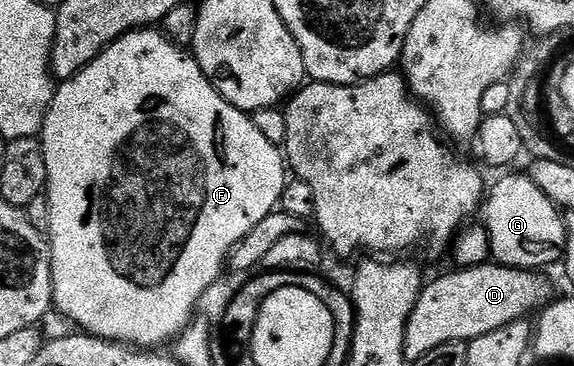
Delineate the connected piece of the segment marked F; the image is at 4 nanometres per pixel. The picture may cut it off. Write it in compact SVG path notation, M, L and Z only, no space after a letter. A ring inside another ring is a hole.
M160 29L128 31L118 41L111 43L94 62L87 63L73 79L63 80L55 88L52 104L49 105L44 118L42 142L46 153L46 169L48 170L48 185L46 188L48 196L48 229L46 238L52 252L52 302L55 310L61 311L81 332L94 335L98 339L111 339L113 343L126 343L137 349L160 349L163 348L163 343L171 344L175 337L182 334L184 327L191 323L193 316L197 314L196 302L203 297L204 291L210 290L215 285L216 278L223 271L226 271L228 254L232 252L234 245L238 245L238 241L242 241L242 237L246 237L246 233L250 233L250 229L254 229L254 225L258 225L258 221L262 221L262 217L266 217L271 211L279 208L280 198L284 192L286 182L286 156L283 150L277 144L266 141L266 137L262 137L262 132L258 129L258 125L254 125L251 114L238 110L220 96L218 89L214 89L214 85L206 77L206 73L202 73L195 55L189 53L185 48L179 47L177 43L173 43Z

